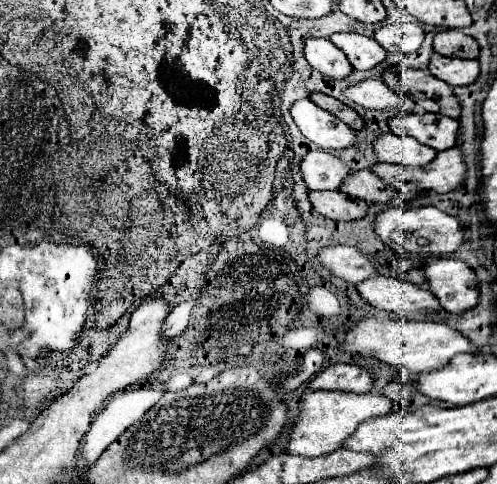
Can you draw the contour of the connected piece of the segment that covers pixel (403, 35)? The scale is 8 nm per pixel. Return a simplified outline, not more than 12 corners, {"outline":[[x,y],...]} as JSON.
{"outline":[[415,23],[385,25],[375,41],[389,53],[415,53],[425,29]]}

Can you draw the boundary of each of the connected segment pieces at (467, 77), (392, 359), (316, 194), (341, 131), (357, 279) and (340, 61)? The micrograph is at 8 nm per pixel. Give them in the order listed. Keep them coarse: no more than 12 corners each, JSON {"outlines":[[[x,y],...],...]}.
{"outlines":[[[433,53],[429,71],[455,87],[477,81],[479,61]],[[363,319],[343,349],[411,373],[481,353],[439,321]],[[309,191],[309,201],[333,221],[365,217],[367,201],[341,191]],[[311,99],[291,115],[319,149],[347,149],[355,131]],[[325,247],[319,261],[337,277],[361,283],[377,273],[363,251]],[[307,39],[305,59],[331,79],[347,79],[353,67],[329,39]]]}

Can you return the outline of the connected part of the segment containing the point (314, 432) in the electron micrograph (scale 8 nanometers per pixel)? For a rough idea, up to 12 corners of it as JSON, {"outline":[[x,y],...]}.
{"outline":[[305,391],[287,453],[329,455],[361,421],[393,411],[381,393]]}

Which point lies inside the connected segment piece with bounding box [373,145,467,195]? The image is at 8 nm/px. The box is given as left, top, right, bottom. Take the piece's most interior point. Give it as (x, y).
(447, 172)

